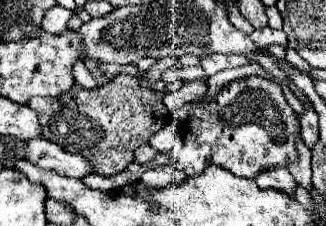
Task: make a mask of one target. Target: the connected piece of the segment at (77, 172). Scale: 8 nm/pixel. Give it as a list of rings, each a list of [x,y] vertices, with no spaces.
[[[31,140],[25,152],[25,158],[37,164],[39,168],[45,170],[55,170],[61,176],[71,176],[71,178],[85,178],[89,174],[95,174],[93,166],[81,158],[81,154],[69,154],[61,150],[57,144],[47,142],[47,140]]]

